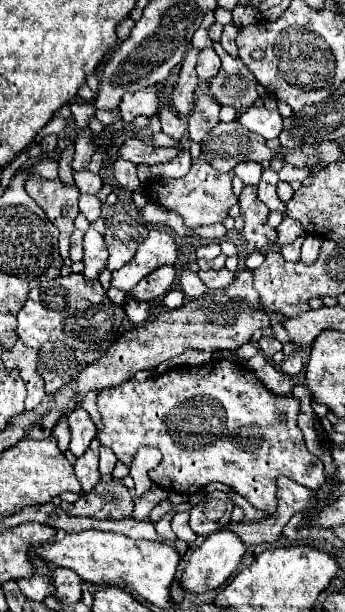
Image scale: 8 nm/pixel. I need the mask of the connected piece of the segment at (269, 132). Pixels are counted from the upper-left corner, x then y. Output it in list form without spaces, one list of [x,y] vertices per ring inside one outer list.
[[[251,106],[247,108],[239,118],[237,122],[249,130],[249,132],[255,132],[259,136],[263,136],[265,140],[273,140],[279,136],[281,132],[281,114],[277,110],[267,110],[265,106]]]

